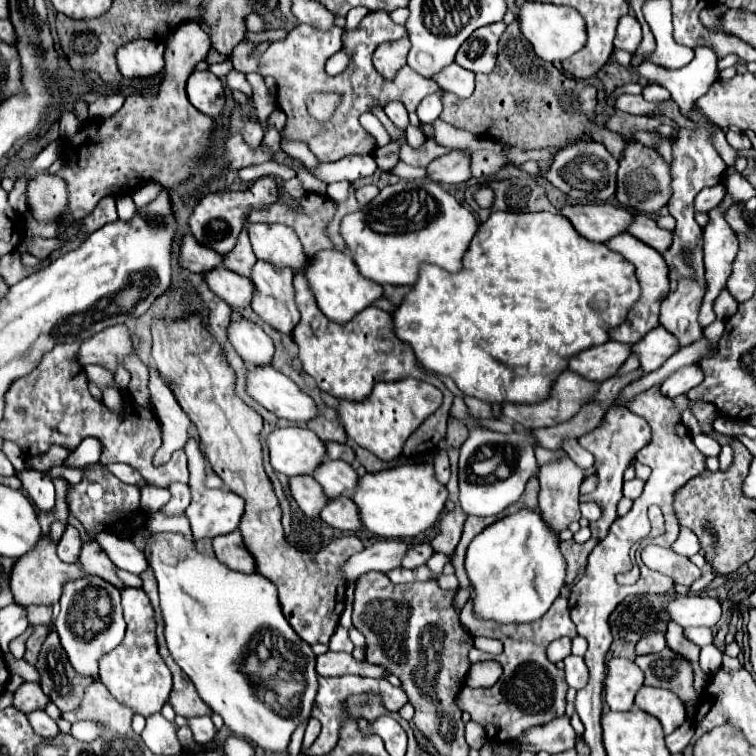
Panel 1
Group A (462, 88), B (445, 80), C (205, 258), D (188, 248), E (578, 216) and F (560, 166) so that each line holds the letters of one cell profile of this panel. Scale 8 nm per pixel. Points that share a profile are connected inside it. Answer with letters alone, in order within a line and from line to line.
A B
C D
E
F

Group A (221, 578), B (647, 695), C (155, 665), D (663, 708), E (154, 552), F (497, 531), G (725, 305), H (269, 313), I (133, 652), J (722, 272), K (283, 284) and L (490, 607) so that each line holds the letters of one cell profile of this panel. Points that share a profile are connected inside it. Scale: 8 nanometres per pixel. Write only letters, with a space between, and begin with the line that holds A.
A E
B D
C I
F L
G
H K
J

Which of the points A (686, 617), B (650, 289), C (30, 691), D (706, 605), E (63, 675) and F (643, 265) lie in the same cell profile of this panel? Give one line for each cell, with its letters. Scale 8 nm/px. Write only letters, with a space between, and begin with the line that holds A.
A D
B F
C
E

